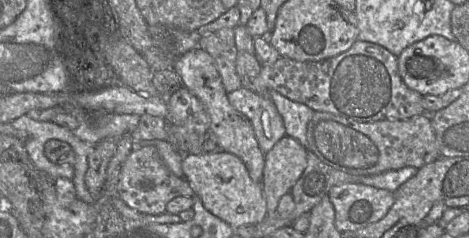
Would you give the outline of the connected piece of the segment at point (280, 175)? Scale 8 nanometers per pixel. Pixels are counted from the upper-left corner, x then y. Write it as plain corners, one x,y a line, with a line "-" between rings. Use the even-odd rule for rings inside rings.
285,135
264,154
261,186
267,213
275,213
281,197
291,189
307,166
307,149
295,138

